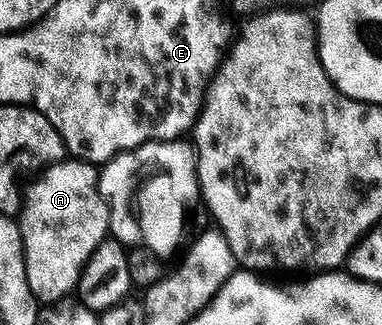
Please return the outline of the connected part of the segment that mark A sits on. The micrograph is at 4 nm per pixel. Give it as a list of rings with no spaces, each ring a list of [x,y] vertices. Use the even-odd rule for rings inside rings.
[[[65,160],[63,162],[53,162],[51,166],[44,167],[35,175],[36,178],[32,183],[27,183],[26,189],[22,194],[22,205],[18,215],[20,223],[20,231],[22,232],[22,240],[24,241],[24,263],[26,264],[26,280],[30,284],[30,292],[35,296],[37,303],[47,304],[50,302],[58,302],[61,298],[67,298],[79,287],[80,273],[84,271],[86,260],[90,260],[90,256],[94,252],[94,248],[98,248],[98,244],[102,244],[102,240],[109,237],[110,227],[108,224],[108,203],[105,202],[100,195],[100,175],[97,167],[91,162],[82,162],[79,160]]]

